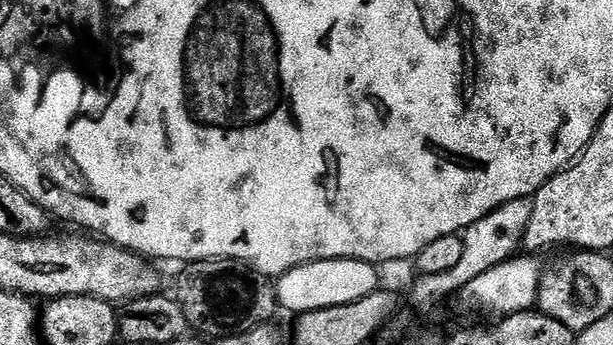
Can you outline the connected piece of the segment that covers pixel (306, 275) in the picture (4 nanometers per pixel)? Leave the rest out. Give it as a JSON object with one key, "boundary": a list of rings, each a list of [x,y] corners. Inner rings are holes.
{"boundary":[[[325,259],[315,263],[305,263],[288,273],[277,276],[278,302],[293,313],[328,309],[332,305],[348,305],[352,301],[360,301],[360,297],[368,297],[379,290],[379,268],[373,263],[365,263],[359,259]]]}

